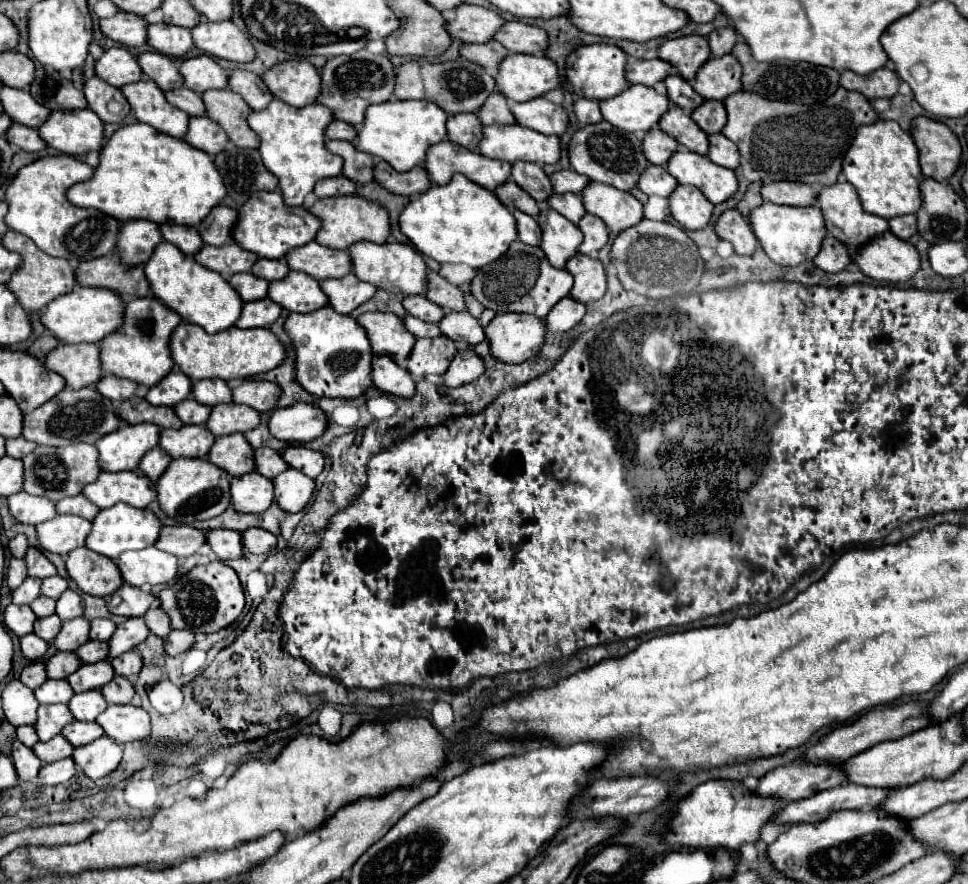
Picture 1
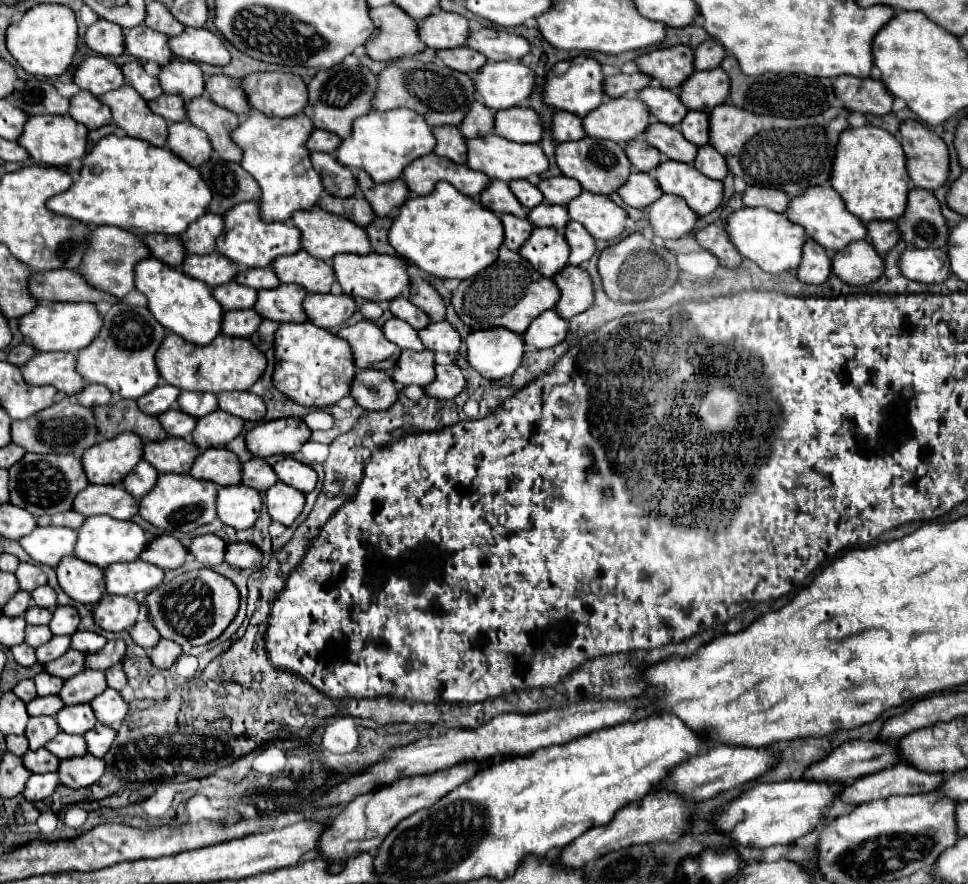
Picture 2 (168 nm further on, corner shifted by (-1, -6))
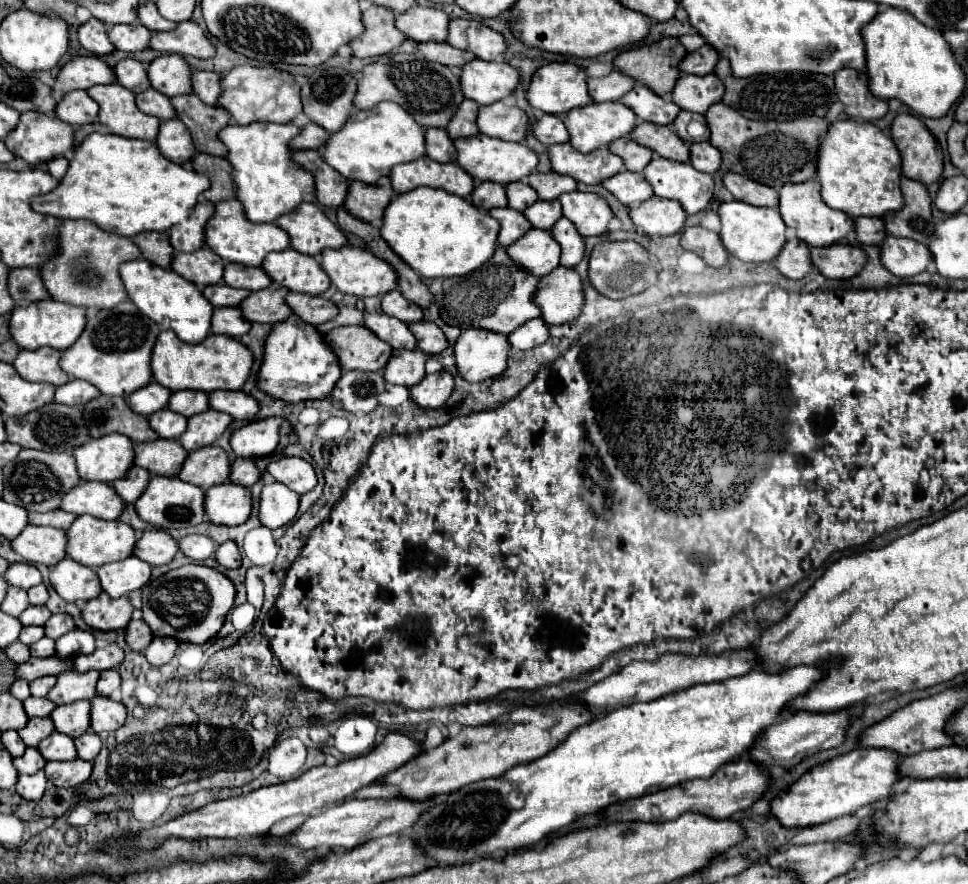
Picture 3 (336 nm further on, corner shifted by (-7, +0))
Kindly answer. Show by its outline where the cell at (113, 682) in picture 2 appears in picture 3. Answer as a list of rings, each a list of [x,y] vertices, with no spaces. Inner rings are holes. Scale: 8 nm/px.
[[[106,670],[100,674],[98,684],[96,684],[96,696],[112,696],[114,692],[120,690],[120,674],[118,670]]]

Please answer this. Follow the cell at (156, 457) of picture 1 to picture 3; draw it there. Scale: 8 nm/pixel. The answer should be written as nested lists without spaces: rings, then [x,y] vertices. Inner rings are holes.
[[[132,466],[130,472],[122,480],[116,480],[112,484],[112,488],[118,492],[120,498],[124,498],[126,504],[134,504],[140,498],[140,494],[144,492],[148,480],[150,480],[148,472],[142,472],[142,468]]]

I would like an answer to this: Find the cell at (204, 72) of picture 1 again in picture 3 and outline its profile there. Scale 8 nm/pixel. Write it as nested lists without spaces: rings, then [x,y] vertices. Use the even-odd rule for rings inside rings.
[[[162,54],[148,66],[148,80],[164,96],[180,96],[192,92],[190,66],[178,54]]]

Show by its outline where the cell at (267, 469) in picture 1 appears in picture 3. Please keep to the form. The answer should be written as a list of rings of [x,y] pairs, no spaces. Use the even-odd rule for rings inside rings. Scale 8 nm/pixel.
[[[236,458],[232,462],[232,466],[230,466],[230,478],[228,480],[232,484],[250,488],[256,480],[260,480],[260,472],[254,466],[254,460],[252,458]]]

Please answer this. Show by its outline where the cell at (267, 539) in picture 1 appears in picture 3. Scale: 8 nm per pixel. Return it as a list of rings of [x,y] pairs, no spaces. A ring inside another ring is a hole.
[[[224,542],[216,548],[214,552],[214,558],[218,564],[222,564],[224,568],[238,568],[242,558],[240,558],[240,550],[234,542]]]

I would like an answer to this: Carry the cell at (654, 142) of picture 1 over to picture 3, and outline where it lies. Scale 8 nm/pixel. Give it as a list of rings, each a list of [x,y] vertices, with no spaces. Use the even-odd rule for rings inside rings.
[[[628,136],[618,138],[614,142],[610,142],[608,146],[610,152],[614,152],[616,156],[620,156],[624,160],[626,170],[630,172],[642,172],[646,168],[646,164],[652,160],[652,152],[646,150],[646,146],[638,146],[636,142],[632,142]]]

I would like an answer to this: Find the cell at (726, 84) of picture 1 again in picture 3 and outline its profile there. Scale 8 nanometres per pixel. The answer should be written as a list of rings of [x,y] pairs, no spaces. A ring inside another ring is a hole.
[[[684,74],[676,80],[672,90],[672,102],[678,104],[682,110],[704,114],[712,104],[720,102],[724,94],[722,82],[714,76],[692,76]]]

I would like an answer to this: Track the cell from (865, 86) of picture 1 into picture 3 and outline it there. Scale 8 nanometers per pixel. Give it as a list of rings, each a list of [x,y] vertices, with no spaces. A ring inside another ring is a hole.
[[[842,68],[836,72],[834,80],[838,100],[844,104],[844,112],[848,114],[848,118],[874,122],[888,112],[888,102],[870,94],[864,72]]]

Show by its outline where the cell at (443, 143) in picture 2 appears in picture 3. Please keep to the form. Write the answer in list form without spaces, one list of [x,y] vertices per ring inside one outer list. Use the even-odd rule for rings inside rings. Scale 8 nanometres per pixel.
[[[426,128],[424,130],[424,140],[426,140],[426,156],[436,162],[454,162],[456,160],[456,150],[454,142],[448,138],[446,130],[442,128]]]

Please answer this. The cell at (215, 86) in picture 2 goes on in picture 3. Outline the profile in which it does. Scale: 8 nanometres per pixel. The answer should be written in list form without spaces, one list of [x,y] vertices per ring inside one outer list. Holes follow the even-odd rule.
[[[192,72],[192,92],[206,100],[206,104],[216,106],[220,96],[220,74],[216,72]]]

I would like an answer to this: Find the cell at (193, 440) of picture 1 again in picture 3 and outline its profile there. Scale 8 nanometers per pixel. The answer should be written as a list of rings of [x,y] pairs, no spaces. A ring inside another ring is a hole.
[[[154,440],[146,444],[134,444],[134,466],[148,470],[152,476],[176,476],[186,460],[188,452],[178,440]]]

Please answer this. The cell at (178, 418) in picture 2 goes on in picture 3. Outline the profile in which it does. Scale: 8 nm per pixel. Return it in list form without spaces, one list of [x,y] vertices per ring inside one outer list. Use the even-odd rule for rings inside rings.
[[[168,408],[150,414],[148,424],[158,434],[158,438],[166,438],[166,440],[176,440],[186,430],[186,418],[176,412],[170,412]]]

